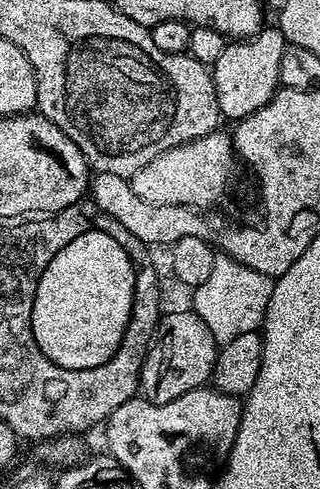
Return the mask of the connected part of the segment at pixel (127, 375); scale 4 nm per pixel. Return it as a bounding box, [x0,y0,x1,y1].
[88,211,162,423]

